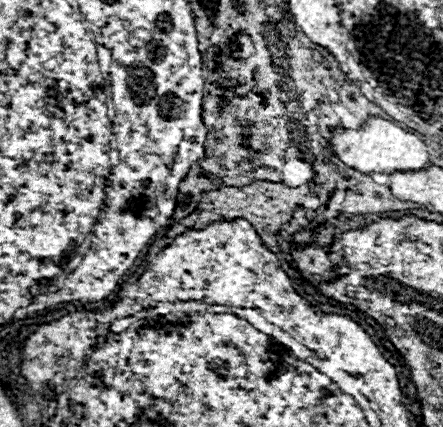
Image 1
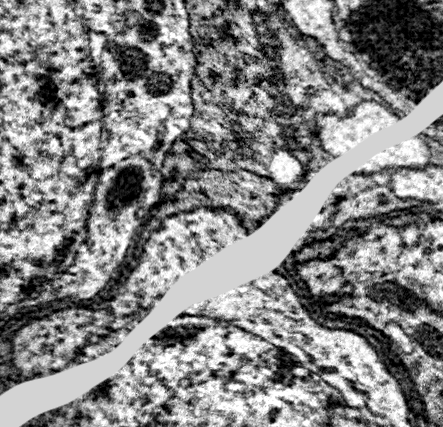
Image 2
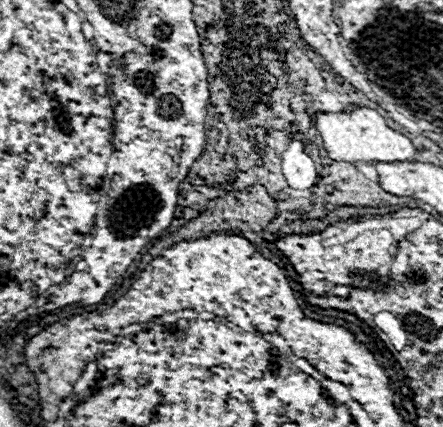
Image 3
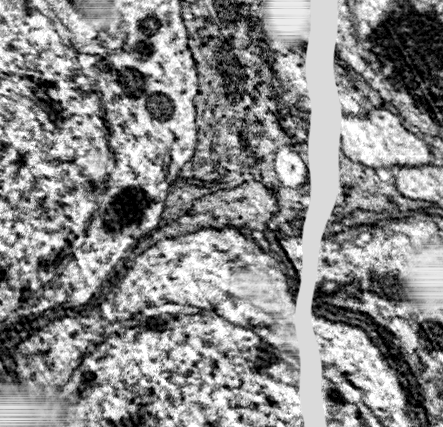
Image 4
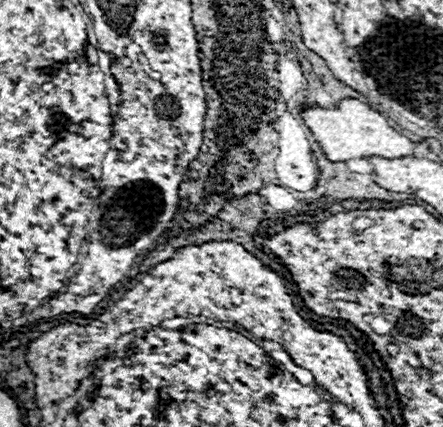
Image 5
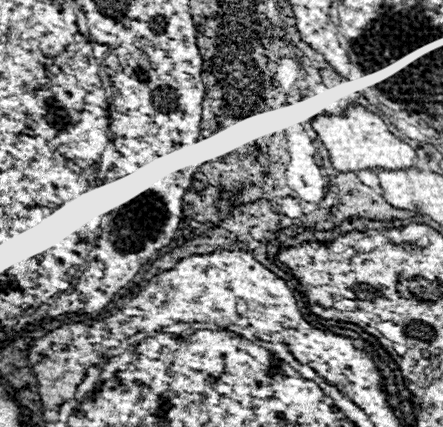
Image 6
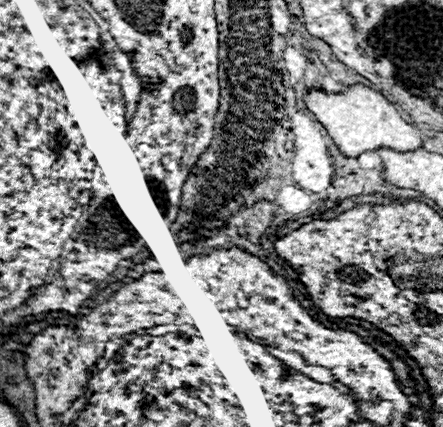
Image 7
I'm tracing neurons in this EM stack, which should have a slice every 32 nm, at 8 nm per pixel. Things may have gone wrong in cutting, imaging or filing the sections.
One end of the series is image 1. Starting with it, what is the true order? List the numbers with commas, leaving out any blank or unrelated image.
1, 2, 4, 3, 6, 5, 7

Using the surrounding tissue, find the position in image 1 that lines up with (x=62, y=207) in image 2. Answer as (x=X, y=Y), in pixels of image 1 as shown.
(x=68, y=210)

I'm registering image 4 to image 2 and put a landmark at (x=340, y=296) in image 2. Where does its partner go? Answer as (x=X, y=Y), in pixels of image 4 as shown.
(x=344, y=285)

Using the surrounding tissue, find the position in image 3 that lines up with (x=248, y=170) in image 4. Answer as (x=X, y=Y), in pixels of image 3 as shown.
(x=255, y=172)

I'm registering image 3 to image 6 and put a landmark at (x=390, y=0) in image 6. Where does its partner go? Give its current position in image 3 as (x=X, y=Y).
(x=391, y=2)

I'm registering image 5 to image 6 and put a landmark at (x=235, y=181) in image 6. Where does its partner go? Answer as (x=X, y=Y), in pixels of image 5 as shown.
(x=227, y=172)

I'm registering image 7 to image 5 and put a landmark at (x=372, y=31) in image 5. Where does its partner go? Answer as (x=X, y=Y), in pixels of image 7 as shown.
(x=384, y=14)

